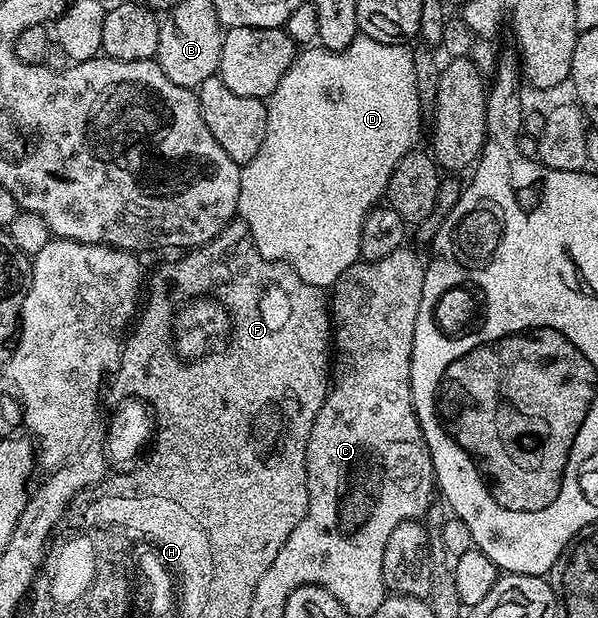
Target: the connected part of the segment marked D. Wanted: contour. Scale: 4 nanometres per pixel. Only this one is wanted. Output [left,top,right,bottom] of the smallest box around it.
[238,34,425,288]

